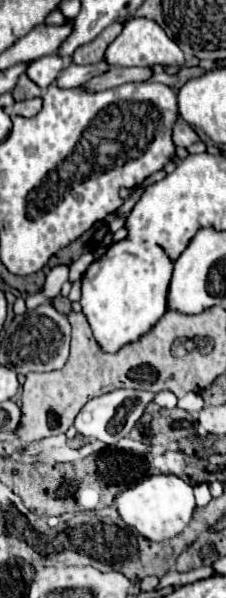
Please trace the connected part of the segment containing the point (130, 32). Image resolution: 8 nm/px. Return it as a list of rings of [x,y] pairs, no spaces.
[[[130,19],[124,25],[124,31],[110,43],[106,49],[106,63],[120,67],[150,67],[150,65],[170,65],[184,67],[186,59],[182,49],[164,33],[164,29],[152,19]]]

